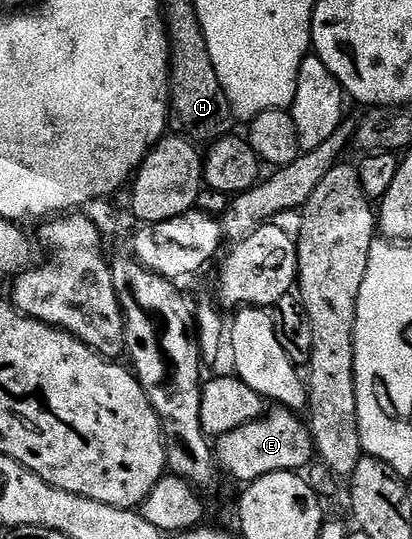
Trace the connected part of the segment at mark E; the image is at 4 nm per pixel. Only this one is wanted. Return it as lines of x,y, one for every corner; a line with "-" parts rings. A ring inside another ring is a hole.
277,405
269,410
266,410
260,419
252,419
249,423
239,425
239,429
231,429
227,433
216,436
215,458
218,468
224,474
226,471
231,478
238,479
241,485
251,484
259,477
270,475
271,473
279,473
280,471
301,473
310,466
310,464
308,465
309,462
314,462
313,434
309,431
308,422
298,412
291,411
288,407

